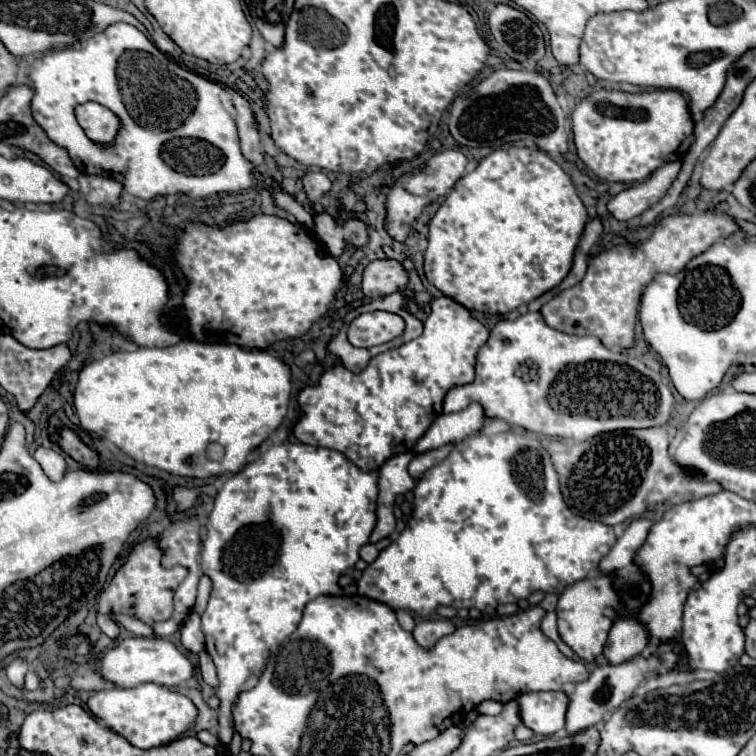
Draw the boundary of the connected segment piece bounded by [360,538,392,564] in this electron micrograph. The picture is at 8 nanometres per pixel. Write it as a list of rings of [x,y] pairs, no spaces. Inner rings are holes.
[[[386,538],[386,540],[380,540],[380,542],[376,542],[376,544],[366,544],[366,546],[362,546],[362,548],[360,548],[360,558],[362,558],[364,562],[372,564],[372,562],[378,558],[380,550],[384,550],[384,546],[388,546],[390,542],[392,542],[392,540]]]

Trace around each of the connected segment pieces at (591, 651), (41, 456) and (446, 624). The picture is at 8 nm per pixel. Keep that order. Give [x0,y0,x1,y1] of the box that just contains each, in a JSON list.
[[556,574,620,662],[34,446,66,480],[412,618,456,648]]

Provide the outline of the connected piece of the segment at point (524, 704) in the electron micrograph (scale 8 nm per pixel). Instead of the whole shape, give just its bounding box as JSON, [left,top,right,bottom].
[516,692,568,736]

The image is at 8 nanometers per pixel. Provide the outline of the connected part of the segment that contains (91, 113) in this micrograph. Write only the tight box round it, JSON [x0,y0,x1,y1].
[76,102,120,144]

